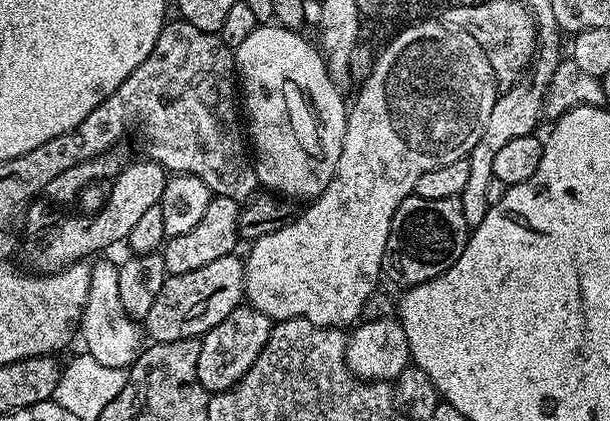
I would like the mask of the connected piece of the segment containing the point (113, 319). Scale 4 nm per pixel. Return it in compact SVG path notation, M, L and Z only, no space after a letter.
M97 261L90 265L88 299L82 312L80 341L82 337L86 344L85 352L96 359L96 363L104 363L104 367L129 370L144 348L144 329L137 320L128 319L124 307L120 307L118 265L110 261Z

